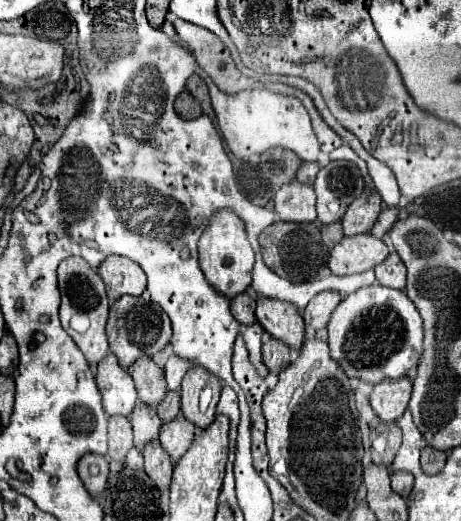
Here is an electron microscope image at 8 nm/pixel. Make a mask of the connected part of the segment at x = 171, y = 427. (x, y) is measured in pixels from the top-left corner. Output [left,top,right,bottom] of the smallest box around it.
[160,415,196,463]

